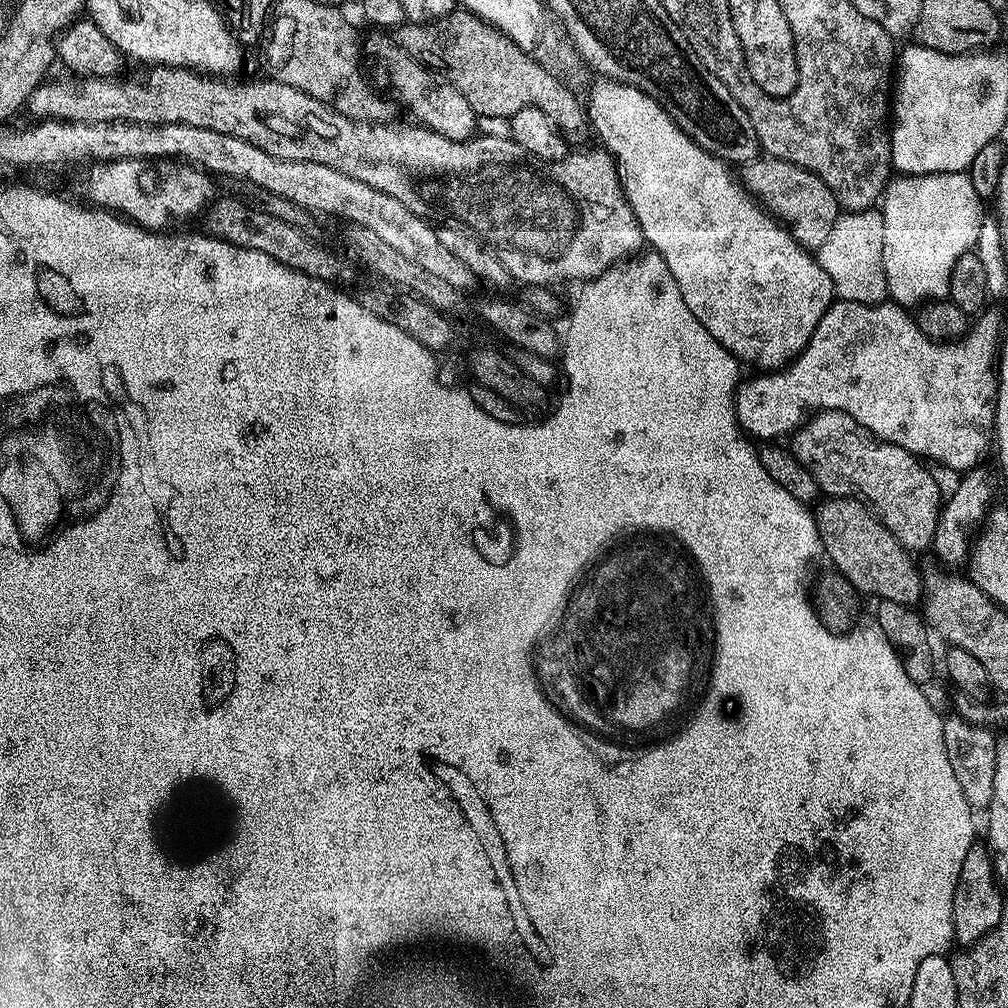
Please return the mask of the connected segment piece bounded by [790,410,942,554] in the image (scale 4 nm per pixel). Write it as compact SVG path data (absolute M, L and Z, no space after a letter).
M827 410L809 415L791 440L791 452L816 479L821 493L829 497L851 496L865 504L909 552L919 554L923 548L931 549L940 521L942 497L931 471L924 469L925 465L911 452L871 436L845 412Z

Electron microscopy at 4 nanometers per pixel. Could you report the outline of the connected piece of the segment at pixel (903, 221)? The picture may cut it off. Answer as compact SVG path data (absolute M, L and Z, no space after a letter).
M967 171L928 172L925 176L897 175L889 179L882 197L887 295L901 306L919 306L947 297L950 270L962 254L973 251L985 223L982 201Z

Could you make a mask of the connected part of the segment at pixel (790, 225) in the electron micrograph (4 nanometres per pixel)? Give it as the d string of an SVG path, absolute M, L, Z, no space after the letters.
M757 158L743 165L739 172L743 187L759 201L769 216L788 229L803 248L817 250L826 242L835 220L842 213L840 204L826 182L804 168L775 158Z

